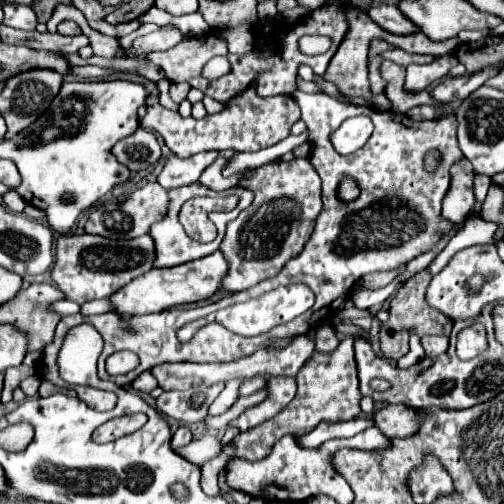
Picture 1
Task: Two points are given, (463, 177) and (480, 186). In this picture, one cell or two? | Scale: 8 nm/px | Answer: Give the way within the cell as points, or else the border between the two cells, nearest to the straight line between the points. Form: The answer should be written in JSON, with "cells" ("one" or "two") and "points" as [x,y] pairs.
{"cells":"two","points":[[471,215],[470,213],[472,213],[472,209],[476,203],[476,197],[474,195],[473,189],[475,173]]}

